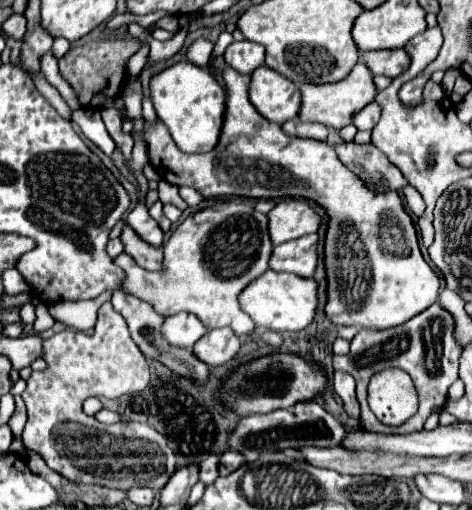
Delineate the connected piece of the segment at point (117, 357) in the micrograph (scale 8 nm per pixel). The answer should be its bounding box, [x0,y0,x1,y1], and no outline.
[21,302,175,490]

